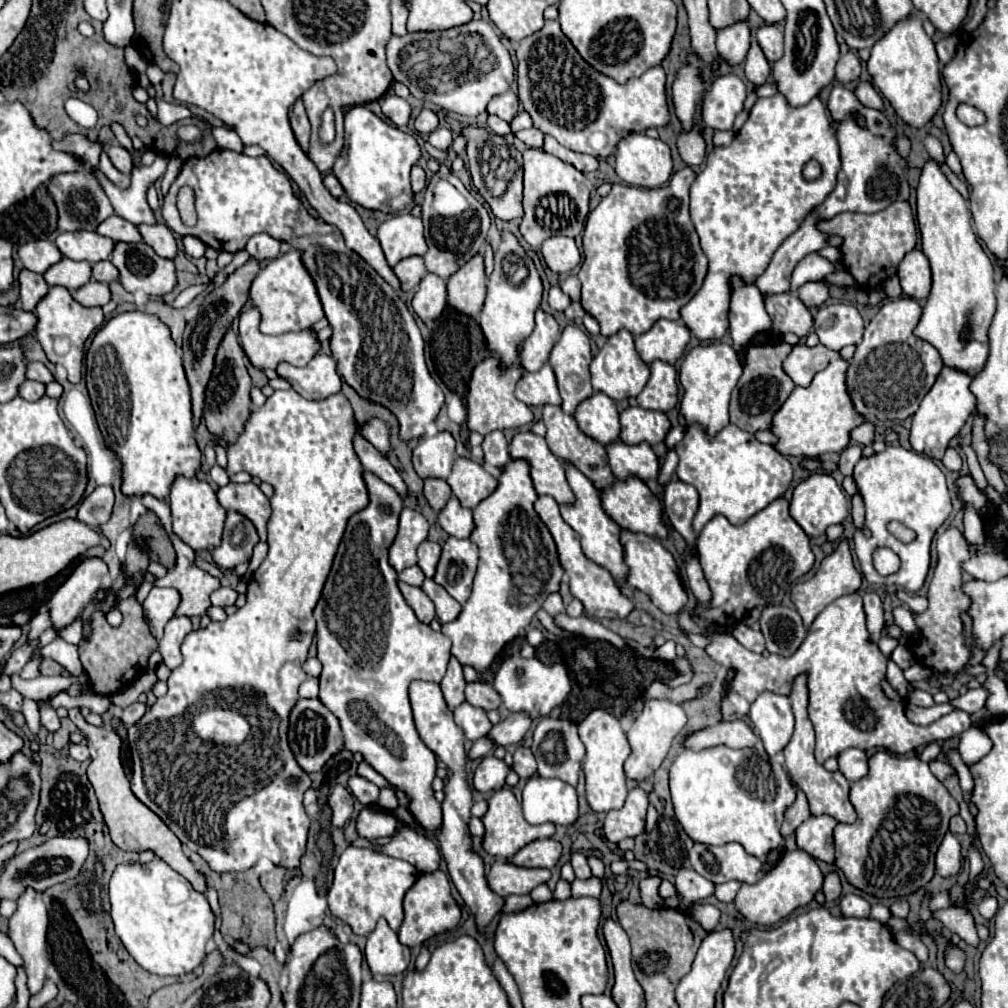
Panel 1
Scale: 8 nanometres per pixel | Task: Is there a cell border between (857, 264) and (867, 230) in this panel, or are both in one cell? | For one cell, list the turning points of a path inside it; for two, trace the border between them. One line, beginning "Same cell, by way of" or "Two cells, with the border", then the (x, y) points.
Same cell, by way of (870, 259)

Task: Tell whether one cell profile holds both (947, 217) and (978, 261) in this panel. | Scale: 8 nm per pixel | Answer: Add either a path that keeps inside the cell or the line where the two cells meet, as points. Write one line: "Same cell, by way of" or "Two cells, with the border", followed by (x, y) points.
Same cell, by way of (963, 239)

